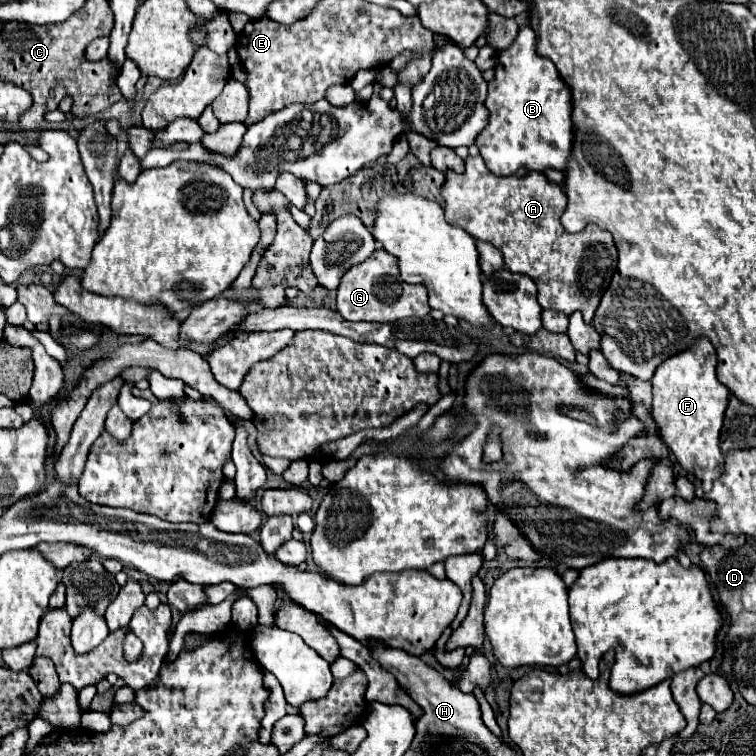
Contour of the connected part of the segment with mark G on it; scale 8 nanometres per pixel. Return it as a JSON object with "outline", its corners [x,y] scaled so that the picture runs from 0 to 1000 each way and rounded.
{"outline":[[[508,329],[495,332],[489,343],[484,343],[476,351],[463,353],[458,364],[452,366],[452,374],[447,380],[447,396],[444,396],[447,414],[460,425],[524,425],[534,419],[563,419],[569,414],[563,380],[558,377],[542,377],[529,366],[526,343]]]}

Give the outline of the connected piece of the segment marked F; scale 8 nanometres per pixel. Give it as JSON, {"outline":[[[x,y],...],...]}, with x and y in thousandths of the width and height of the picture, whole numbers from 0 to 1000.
{"outline":[[[923,448],[913,464],[902,464],[876,483],[862,499],[862,552],[881,591],[907,626],[929,634],[931,649],[955,628],[955,597],[950,591],[958,544],[966,517],[947,499],[950,472],[937,448]]]}

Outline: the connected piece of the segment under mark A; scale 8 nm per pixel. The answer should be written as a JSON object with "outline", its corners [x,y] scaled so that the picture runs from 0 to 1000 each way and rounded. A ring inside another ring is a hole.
{"outline":[[[632,205],[616,210],[616,226],[611,231],[601,226],[590,229],[590,239],[582,250],[582,258],[590,269],[590,292],[603,300],[611,300],[627,316],[646,319],[653,327],[659,327],[667,337],[669,353],[677,361],[693,361],[712,377],[712,401],[720,409],[733,409],[749,417],[767,411],[772,417],[772,425],[783,427],[783,419],[802,385],[802,374],[807,377],[807,369],[815,358],[817,332],[812,327],[810,311],[804,306],[791,303],[788,298],[778,298],[770,308],[751,308],[746,303],[741,295],[741,284],[749,275],[750,259],[741,245],[725,239],[725,234],[712,226],[685,226],[685,231],[659,234],[651,226],[646,226],[638,208]]]}

